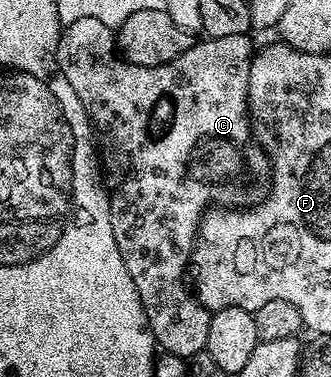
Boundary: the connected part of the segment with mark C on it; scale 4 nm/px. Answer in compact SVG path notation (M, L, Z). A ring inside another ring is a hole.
M75 19L75 23L62 28L57 44L57 68L67 79L67 83L71 83L71 91L79 95L79 103L83 103L85 114L89 116L99 138L99 165L103 170L103 184L109 194L109 214L111 231L115 231L115 247L119 247L119 255L123 255L123 263L127 263L127 271L135 283L135 291L139 291L139 303L143 303L143 311L147 315L149 330L153 332L153 340L164 352L186 359L195 356L196 353L205 352L207 331L211 328L213 318L213 313L197 302L190 286L181 285L180 281L180 277L184 278L189 268L189 256L193 250L193 243L197 240L197 227L210 207L242 210L257 205L268 193L271 184L269 158L253 140L253 130L249 124L249 68L255 52L255 44L253 45L251 38L249 33L244 33L201 39L187 51L183 51L183 55L155 67L139 67L126 61L117 52L114 30L99 23L99 19Z

